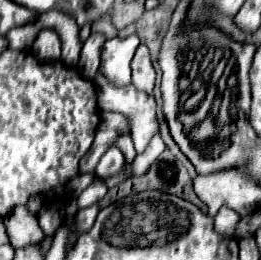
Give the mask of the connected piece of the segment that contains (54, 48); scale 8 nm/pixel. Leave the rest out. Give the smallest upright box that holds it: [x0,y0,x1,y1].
[31,28,61,62]

